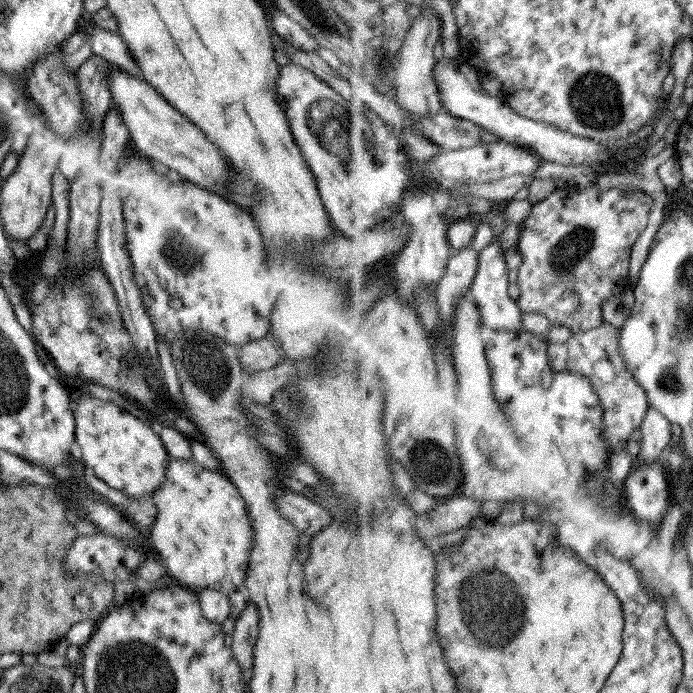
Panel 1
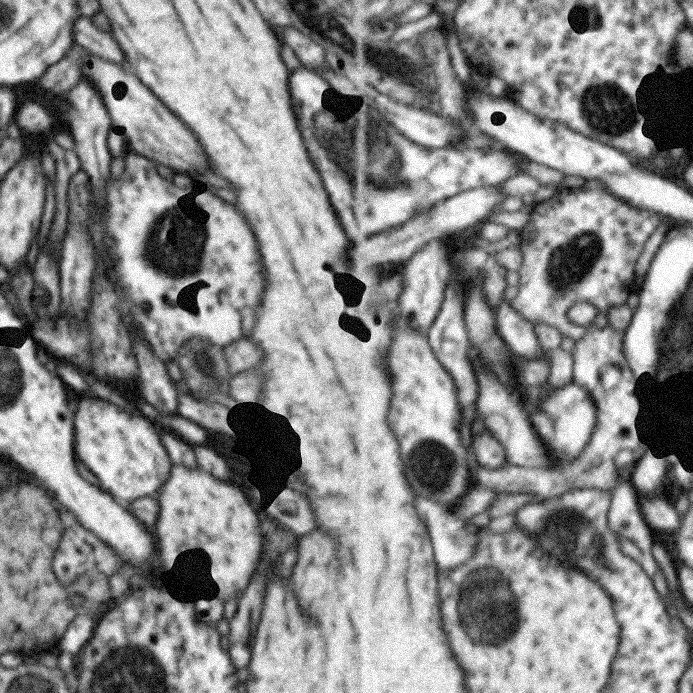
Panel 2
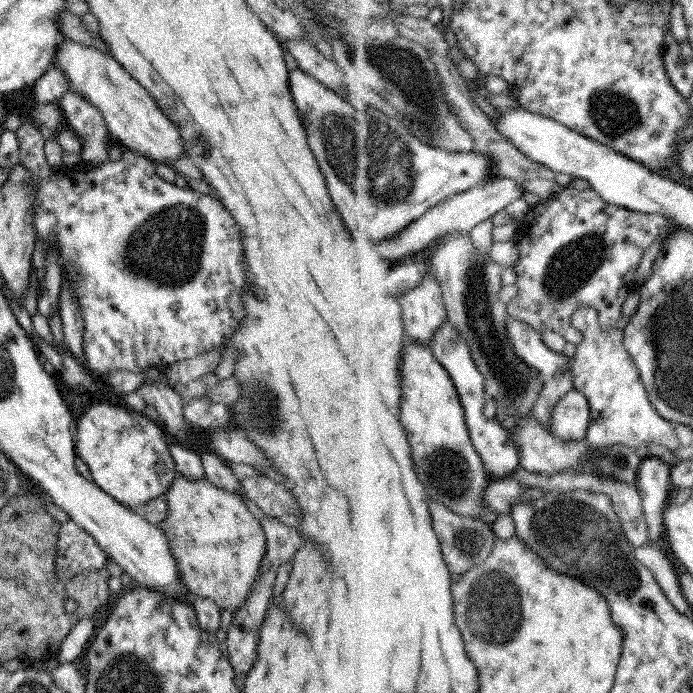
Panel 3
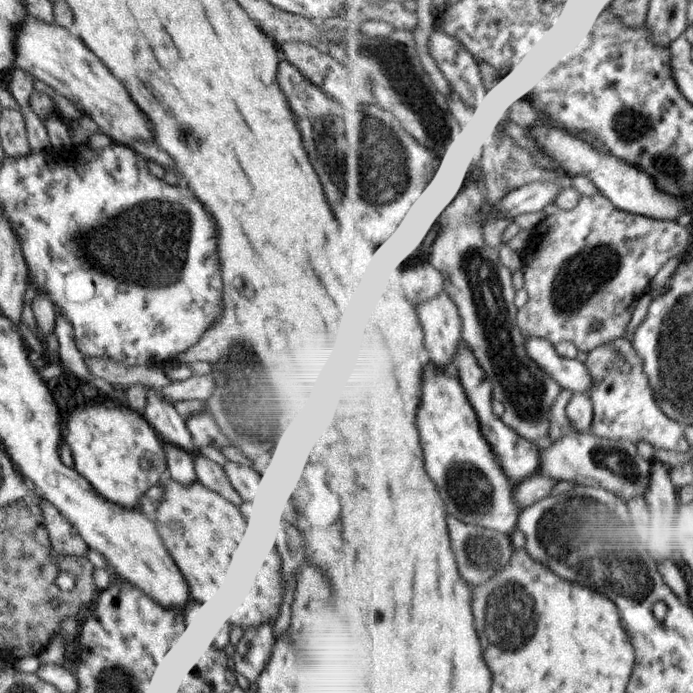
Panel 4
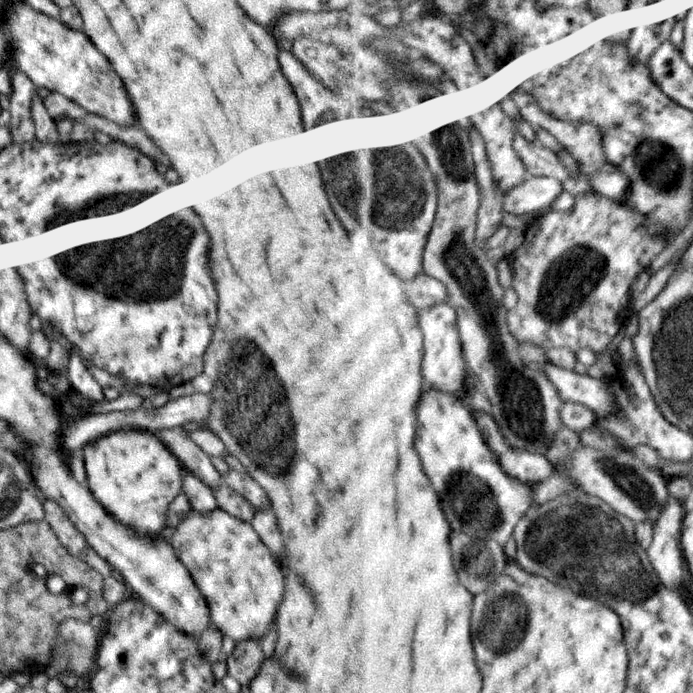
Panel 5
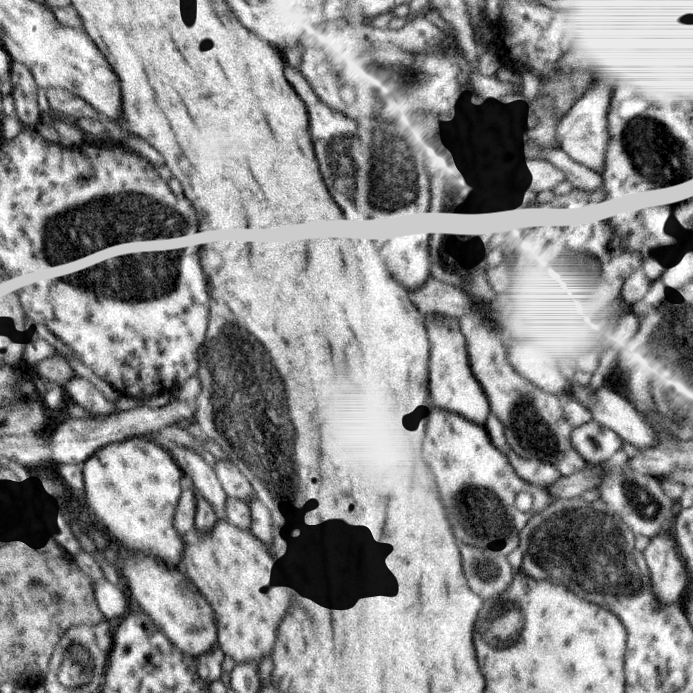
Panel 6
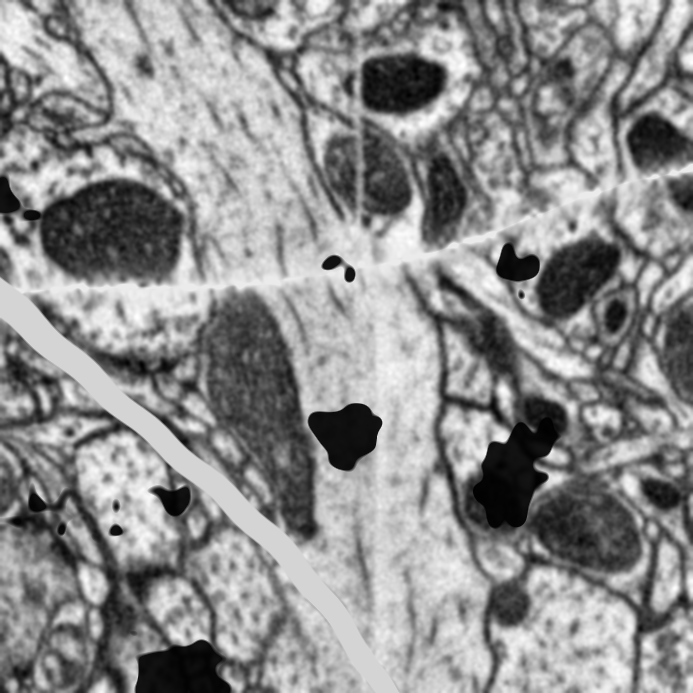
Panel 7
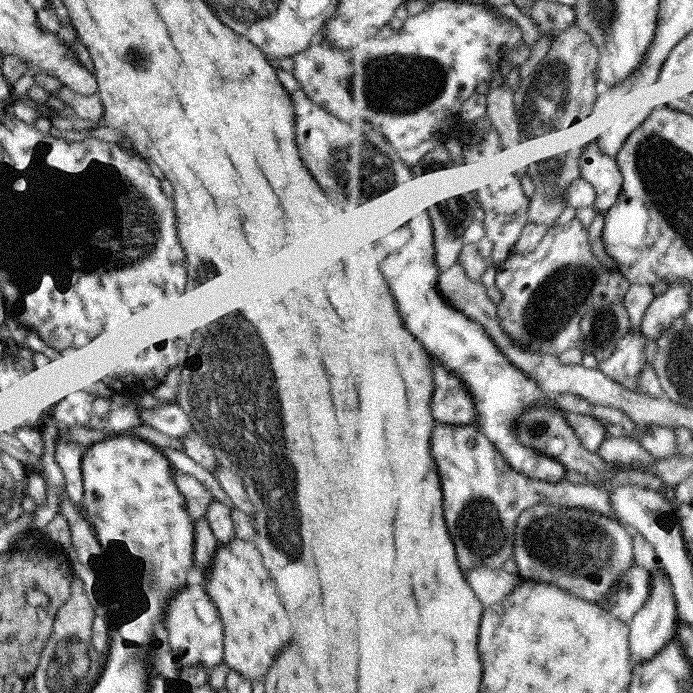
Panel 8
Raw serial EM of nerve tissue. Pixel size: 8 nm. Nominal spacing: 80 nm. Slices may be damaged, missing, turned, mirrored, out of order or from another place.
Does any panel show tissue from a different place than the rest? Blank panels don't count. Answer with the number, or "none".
none

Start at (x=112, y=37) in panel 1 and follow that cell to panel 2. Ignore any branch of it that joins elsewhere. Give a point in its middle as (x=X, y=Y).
(x=102, y=45)

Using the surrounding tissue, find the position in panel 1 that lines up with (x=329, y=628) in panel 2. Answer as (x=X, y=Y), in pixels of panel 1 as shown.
(x=333, y=631)

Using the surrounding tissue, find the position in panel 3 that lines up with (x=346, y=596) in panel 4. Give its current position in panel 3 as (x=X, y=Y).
(x=334, y=588)

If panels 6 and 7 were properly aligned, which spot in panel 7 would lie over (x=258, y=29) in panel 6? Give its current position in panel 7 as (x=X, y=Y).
(x=255, y=30)

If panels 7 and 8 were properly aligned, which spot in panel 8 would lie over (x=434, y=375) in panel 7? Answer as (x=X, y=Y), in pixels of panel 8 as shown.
(x=424, y=389)

